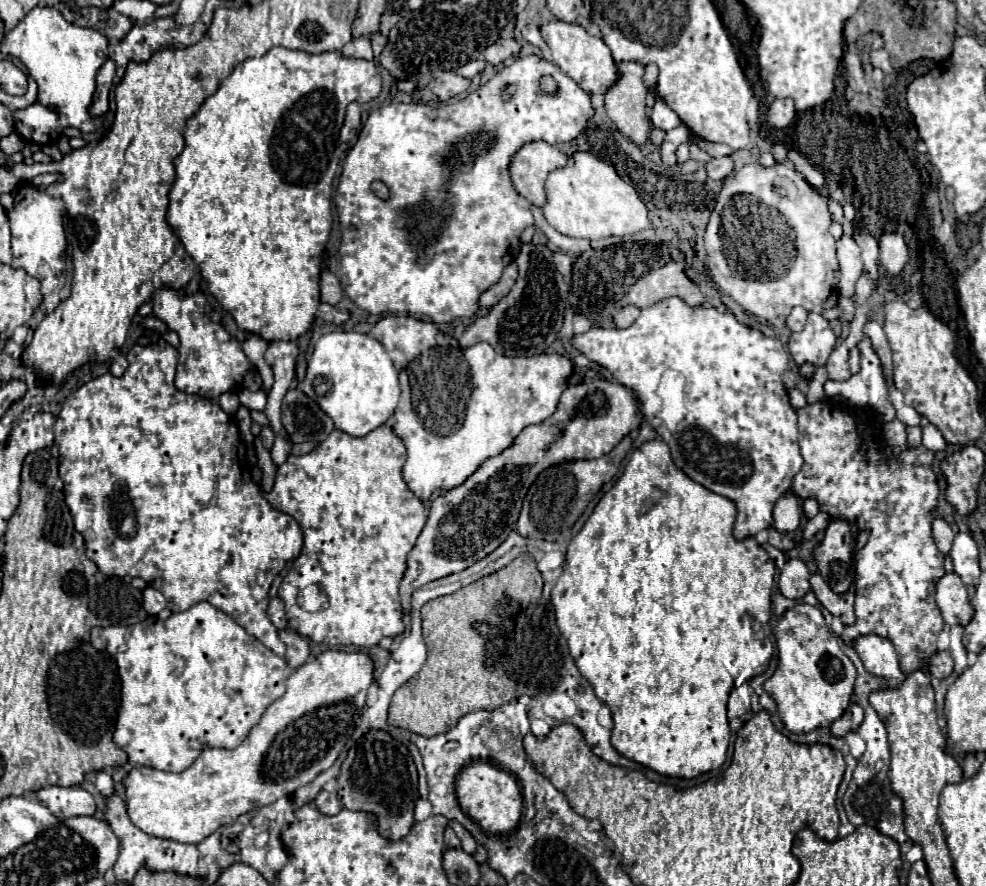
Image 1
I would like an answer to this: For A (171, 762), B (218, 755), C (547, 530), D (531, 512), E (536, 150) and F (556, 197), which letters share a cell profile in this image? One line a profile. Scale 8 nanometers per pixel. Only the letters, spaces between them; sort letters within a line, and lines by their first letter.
A
B
C D
E
F

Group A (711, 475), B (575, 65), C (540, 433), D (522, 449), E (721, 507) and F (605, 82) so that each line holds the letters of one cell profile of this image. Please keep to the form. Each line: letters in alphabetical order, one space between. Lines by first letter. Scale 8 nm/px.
A
B F
C D
E

